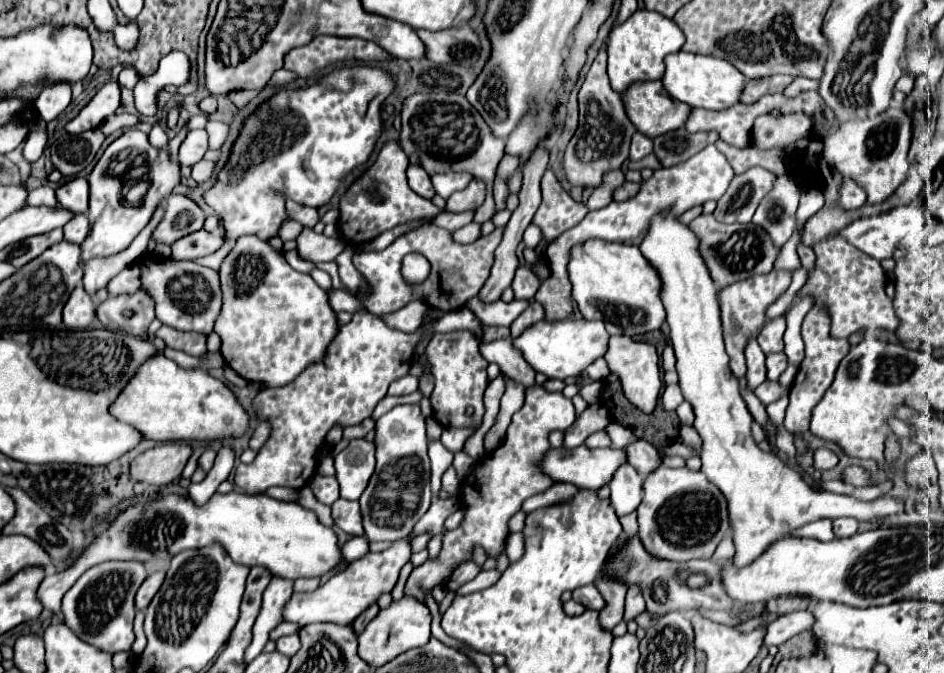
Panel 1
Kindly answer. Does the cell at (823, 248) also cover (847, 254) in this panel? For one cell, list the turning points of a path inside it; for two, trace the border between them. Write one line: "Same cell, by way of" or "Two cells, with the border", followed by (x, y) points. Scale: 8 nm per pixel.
Same cell, by way of (828, 255)

